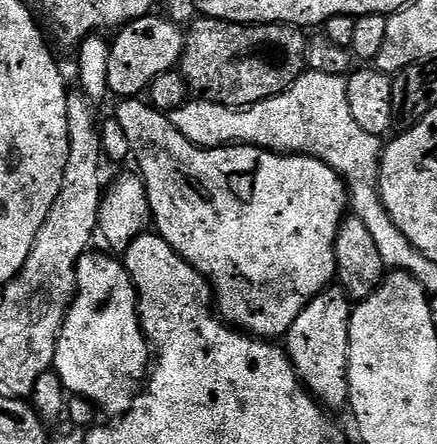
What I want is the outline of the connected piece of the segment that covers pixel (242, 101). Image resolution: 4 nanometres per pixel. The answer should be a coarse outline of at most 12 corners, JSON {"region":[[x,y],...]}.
{"region":[[197,16],[190,95],[248,108],[306,73],[300,26]]}

